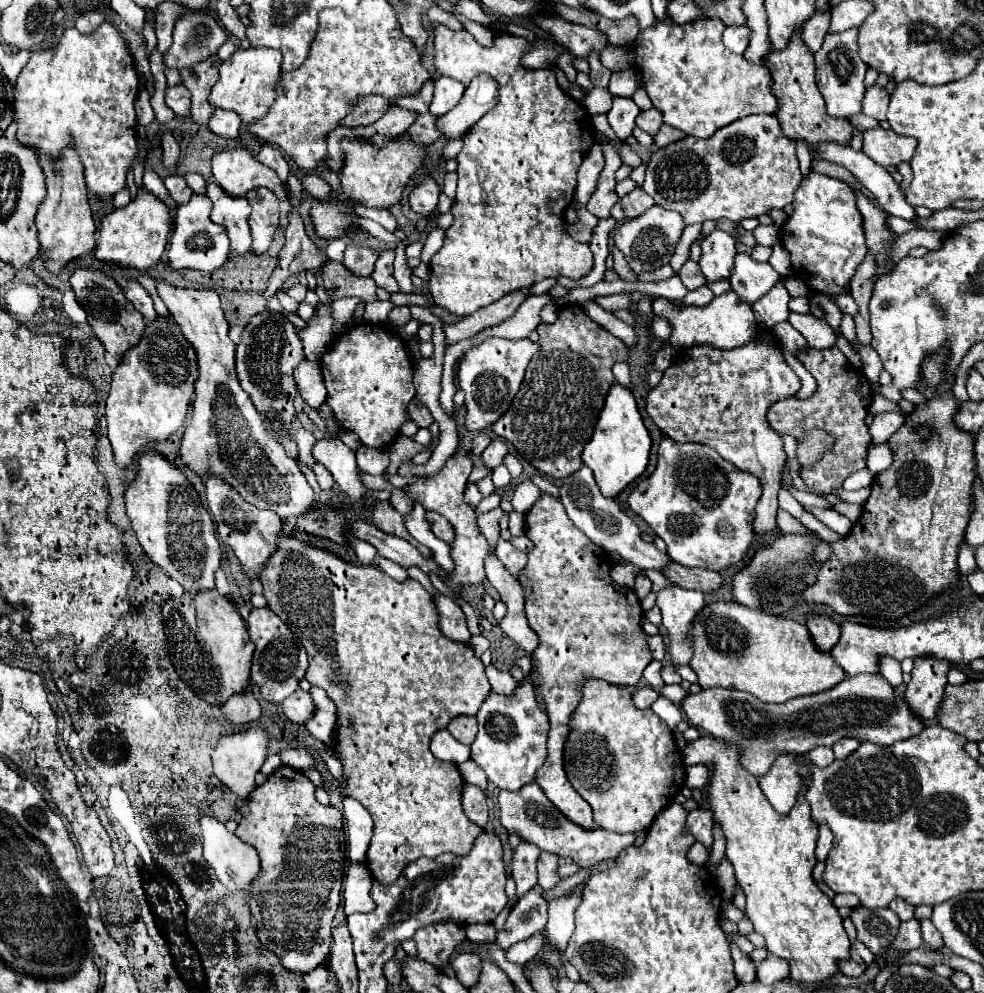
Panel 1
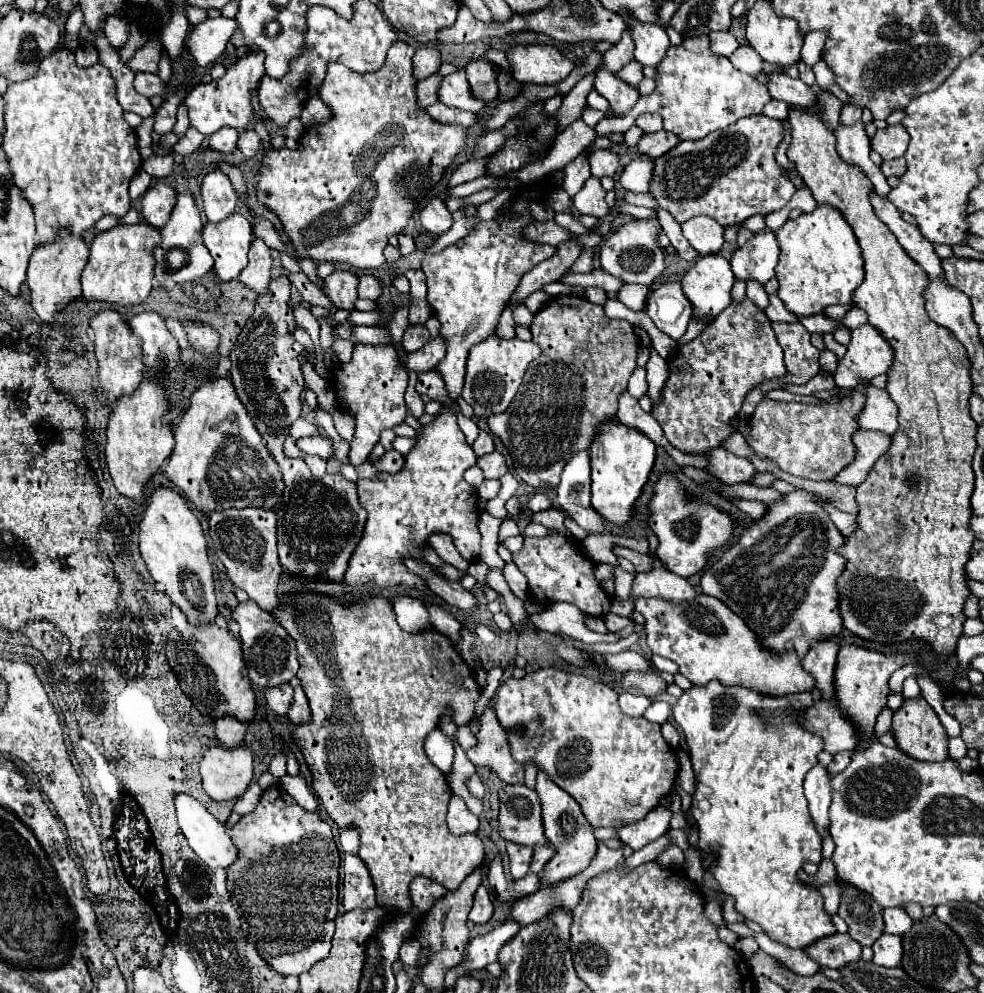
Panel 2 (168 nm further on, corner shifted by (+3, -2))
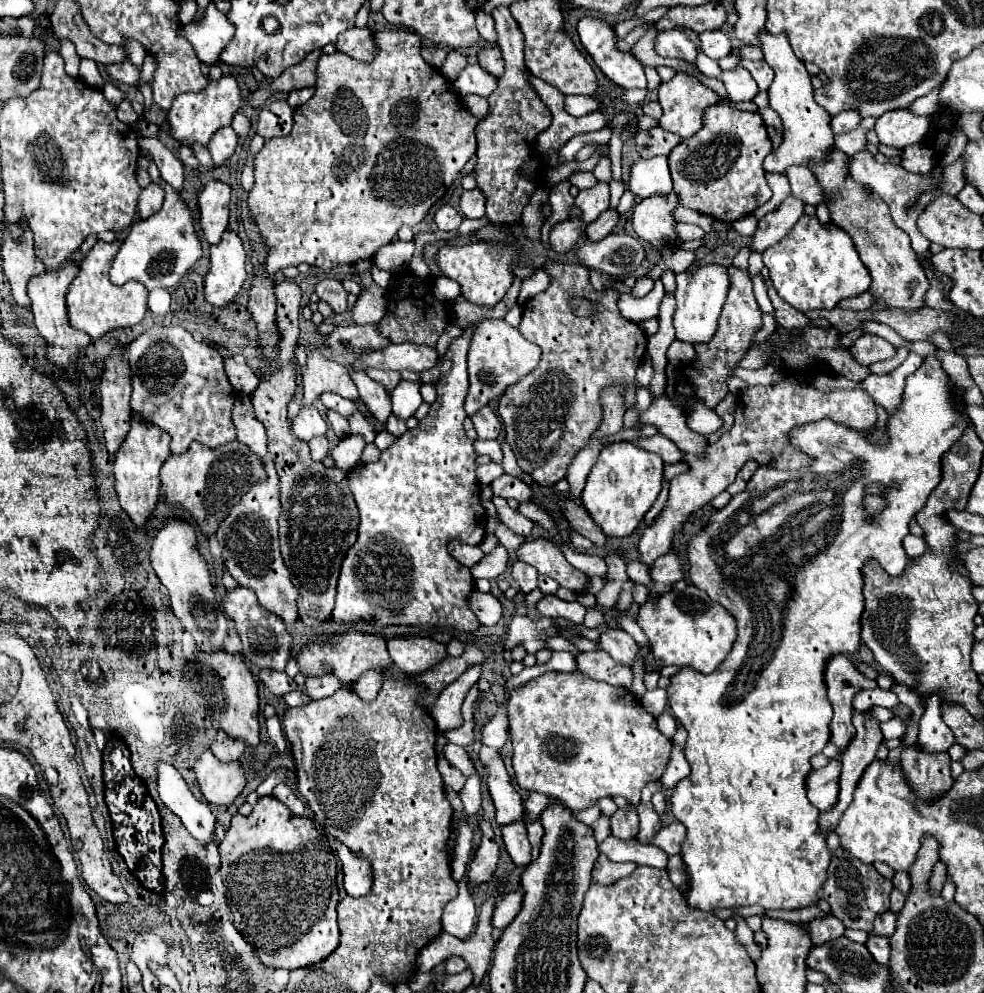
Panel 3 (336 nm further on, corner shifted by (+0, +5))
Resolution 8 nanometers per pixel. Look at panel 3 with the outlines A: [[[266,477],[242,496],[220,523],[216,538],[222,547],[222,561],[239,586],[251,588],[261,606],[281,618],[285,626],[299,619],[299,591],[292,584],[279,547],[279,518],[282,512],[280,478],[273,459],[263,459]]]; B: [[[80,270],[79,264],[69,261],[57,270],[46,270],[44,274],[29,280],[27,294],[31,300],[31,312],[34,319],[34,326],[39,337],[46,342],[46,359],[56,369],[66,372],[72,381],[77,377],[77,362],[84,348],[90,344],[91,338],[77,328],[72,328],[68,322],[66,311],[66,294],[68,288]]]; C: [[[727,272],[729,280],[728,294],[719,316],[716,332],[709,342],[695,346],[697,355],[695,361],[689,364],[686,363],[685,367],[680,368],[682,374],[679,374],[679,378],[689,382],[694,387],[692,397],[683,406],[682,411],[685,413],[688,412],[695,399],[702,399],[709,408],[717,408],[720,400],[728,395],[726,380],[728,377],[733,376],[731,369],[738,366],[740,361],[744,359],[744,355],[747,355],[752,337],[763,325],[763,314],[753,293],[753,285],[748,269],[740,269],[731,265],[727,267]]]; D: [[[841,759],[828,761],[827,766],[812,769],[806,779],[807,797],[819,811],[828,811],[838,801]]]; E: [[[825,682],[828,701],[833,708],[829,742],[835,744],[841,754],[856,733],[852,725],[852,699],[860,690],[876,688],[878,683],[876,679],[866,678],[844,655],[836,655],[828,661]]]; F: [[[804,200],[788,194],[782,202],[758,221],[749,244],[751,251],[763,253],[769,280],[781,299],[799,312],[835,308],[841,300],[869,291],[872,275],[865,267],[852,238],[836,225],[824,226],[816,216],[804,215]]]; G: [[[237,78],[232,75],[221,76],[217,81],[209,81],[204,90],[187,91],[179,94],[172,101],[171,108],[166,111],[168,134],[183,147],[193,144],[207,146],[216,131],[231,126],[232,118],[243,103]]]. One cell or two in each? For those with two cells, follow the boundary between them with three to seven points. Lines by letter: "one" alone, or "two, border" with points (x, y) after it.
A: one
B: one
C: one
D: one
E: one
F: two, border (803, 214), (783, 238), (768, 246), (762, 252)
G: one

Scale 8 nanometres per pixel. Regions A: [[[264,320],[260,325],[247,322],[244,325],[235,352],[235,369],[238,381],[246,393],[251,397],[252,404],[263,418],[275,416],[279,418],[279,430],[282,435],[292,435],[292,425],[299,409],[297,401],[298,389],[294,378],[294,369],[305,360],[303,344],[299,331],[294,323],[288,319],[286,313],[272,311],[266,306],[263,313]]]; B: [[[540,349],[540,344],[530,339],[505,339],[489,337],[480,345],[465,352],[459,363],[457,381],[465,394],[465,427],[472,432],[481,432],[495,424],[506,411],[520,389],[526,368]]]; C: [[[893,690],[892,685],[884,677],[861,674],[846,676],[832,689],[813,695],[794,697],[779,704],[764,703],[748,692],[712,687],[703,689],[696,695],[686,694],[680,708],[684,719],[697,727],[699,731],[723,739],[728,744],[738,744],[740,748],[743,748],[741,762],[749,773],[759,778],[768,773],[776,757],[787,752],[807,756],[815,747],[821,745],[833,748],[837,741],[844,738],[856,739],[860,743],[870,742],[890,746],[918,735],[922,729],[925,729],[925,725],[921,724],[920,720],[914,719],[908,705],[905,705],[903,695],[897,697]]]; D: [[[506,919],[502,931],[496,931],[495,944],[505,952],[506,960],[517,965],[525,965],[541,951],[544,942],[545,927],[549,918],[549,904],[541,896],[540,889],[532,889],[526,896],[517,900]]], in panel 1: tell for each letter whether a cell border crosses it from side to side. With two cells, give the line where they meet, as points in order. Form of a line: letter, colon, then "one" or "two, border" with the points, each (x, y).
A: one
B: one
C: one
D: two, border (543, 933), (539, 931), (526, 939), (516, 942), (505, 952)

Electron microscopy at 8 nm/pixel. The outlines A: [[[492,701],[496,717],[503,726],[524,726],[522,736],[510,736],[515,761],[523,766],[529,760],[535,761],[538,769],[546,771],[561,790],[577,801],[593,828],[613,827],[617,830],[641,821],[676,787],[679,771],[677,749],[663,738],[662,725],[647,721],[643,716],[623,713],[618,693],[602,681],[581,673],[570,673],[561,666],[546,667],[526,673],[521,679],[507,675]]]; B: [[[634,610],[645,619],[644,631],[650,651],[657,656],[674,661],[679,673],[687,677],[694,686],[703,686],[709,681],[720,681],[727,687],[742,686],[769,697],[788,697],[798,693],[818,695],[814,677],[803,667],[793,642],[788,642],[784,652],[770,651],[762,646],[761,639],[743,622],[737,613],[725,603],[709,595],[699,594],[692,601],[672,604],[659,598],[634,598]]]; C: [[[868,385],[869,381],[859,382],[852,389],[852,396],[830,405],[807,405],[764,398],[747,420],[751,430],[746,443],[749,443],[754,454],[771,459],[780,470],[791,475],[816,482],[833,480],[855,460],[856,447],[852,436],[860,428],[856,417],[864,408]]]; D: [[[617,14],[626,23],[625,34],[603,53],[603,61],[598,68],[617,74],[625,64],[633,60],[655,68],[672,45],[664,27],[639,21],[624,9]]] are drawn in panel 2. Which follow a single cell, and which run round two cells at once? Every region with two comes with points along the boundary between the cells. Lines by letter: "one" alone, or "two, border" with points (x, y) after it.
A: one
B: one
C: one
D: two, border (626, 28), (629, 30), (632, 38), (635, 59)

